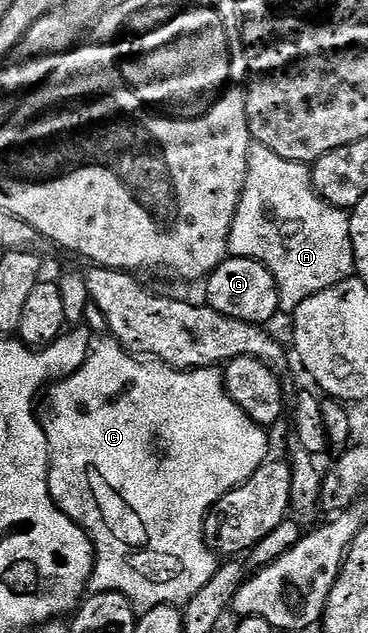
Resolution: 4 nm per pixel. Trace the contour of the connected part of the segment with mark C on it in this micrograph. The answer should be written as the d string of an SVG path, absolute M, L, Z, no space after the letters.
M100 338L92 345L86 362L74 374L53 383L48 396L48 485L56 505L73 522L87 532L96 548L96 561L92 567L92 577L88 580L92 592L117 592L131 602L137 613L143 614L158 606L183 606L188 603L210 578L214 578L218 567L218 556L204 541L204 520L216 507L220 499L233 488L244 484L268 460L268 433L243 412L228 397L224 389L224 373L214 368L172 368L169 364L149 362L127 352L118 341Z

